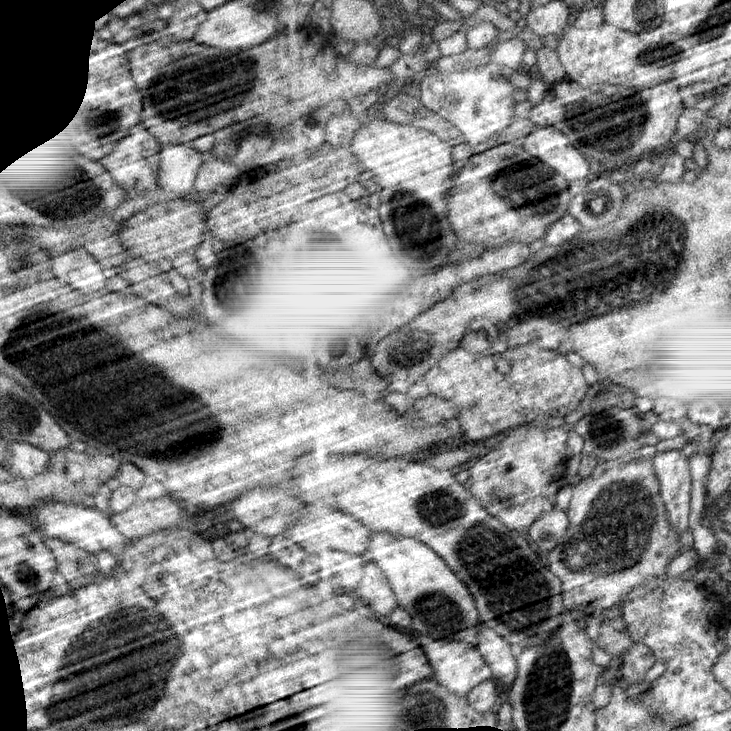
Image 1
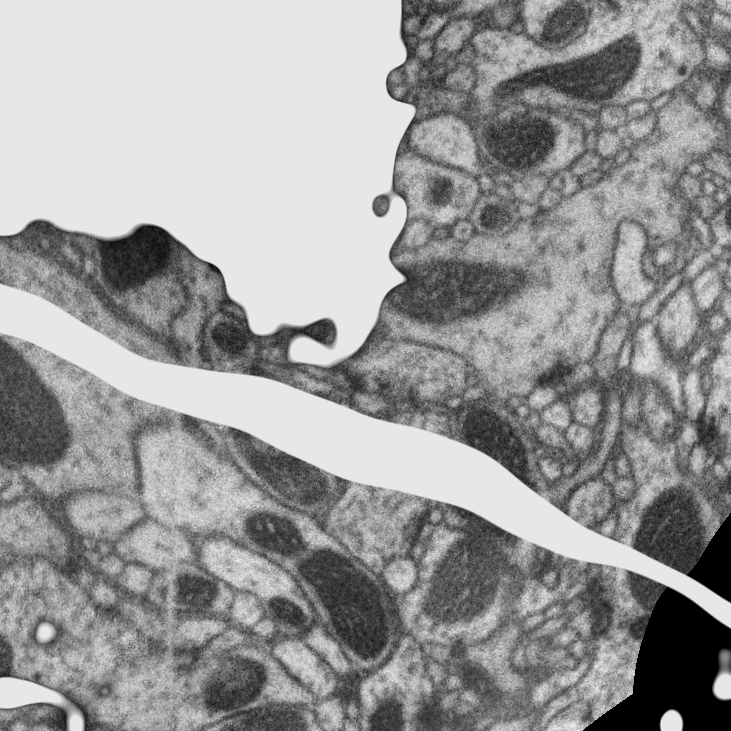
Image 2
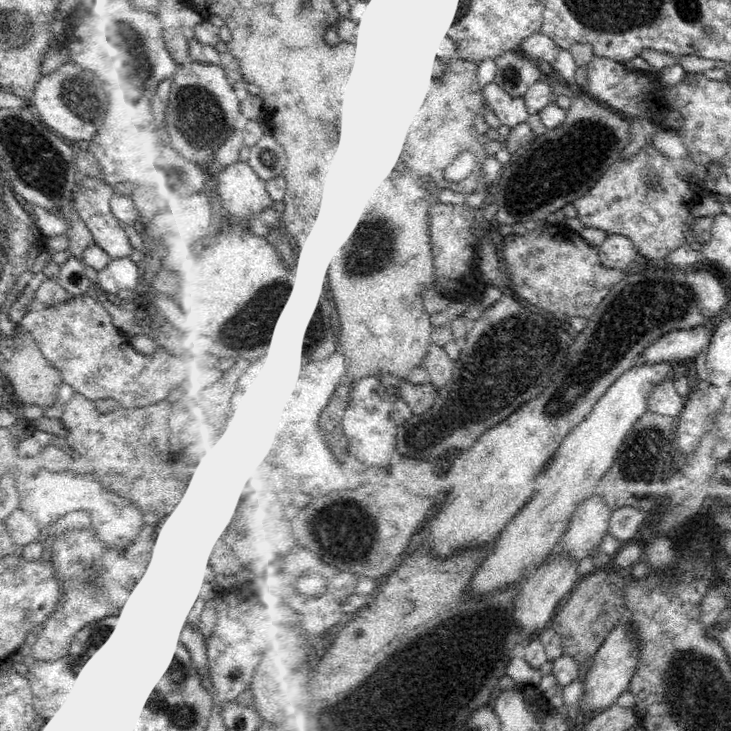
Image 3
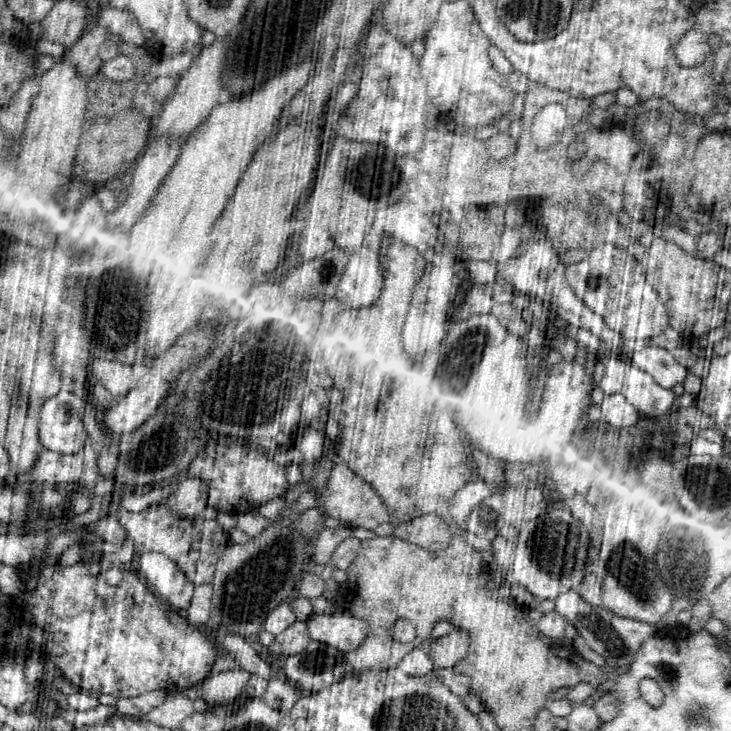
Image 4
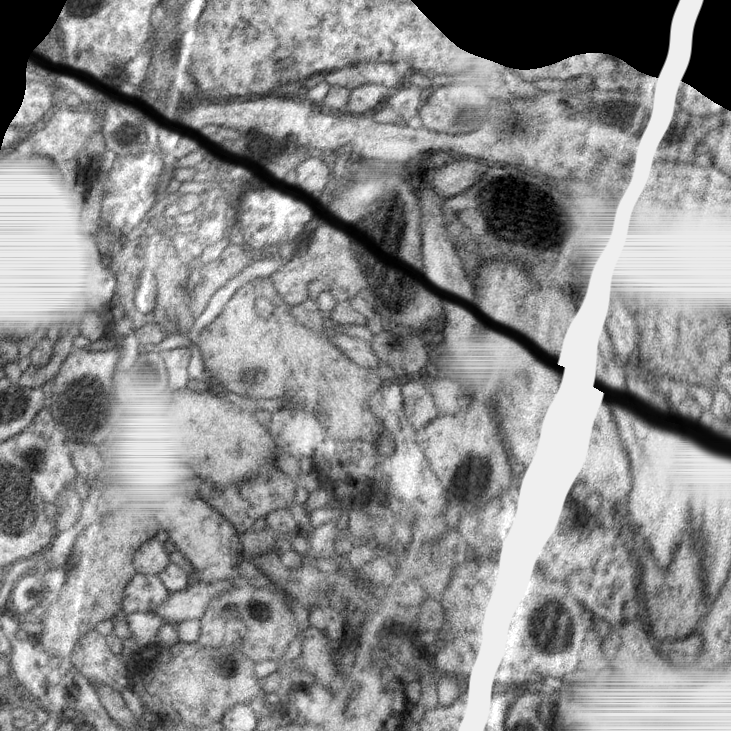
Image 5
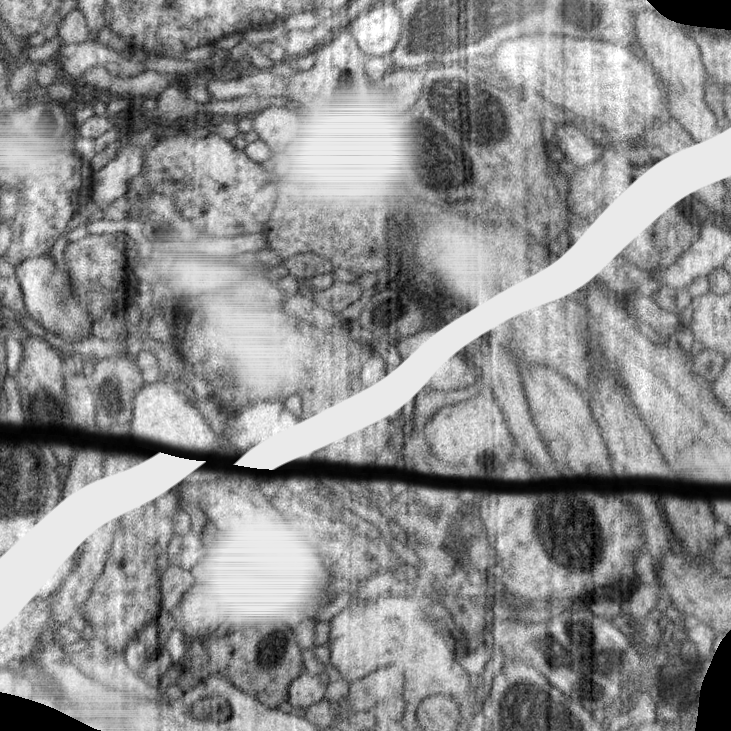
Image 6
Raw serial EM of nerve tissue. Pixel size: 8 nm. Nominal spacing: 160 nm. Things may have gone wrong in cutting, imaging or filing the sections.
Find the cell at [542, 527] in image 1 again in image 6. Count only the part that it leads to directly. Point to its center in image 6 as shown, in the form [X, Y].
[276, 126]

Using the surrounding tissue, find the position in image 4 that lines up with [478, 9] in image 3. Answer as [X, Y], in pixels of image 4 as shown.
[374, 709]

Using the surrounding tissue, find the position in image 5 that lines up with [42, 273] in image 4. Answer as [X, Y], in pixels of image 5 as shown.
[611, 177]

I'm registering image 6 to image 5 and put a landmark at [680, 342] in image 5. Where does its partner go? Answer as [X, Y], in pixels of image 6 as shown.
[650, 243]

